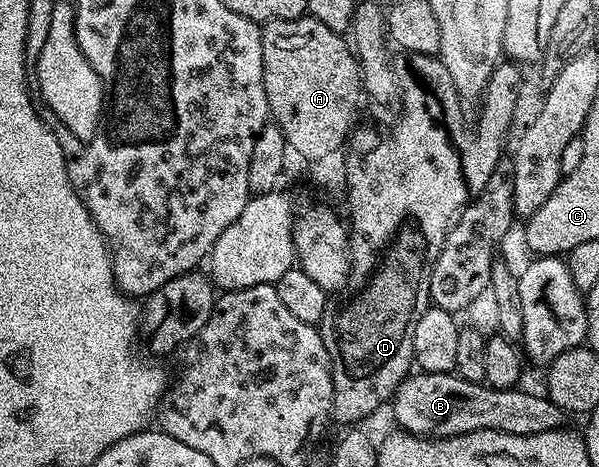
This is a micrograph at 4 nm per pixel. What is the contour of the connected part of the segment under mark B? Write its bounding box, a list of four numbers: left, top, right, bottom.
[391,372,567,438]

